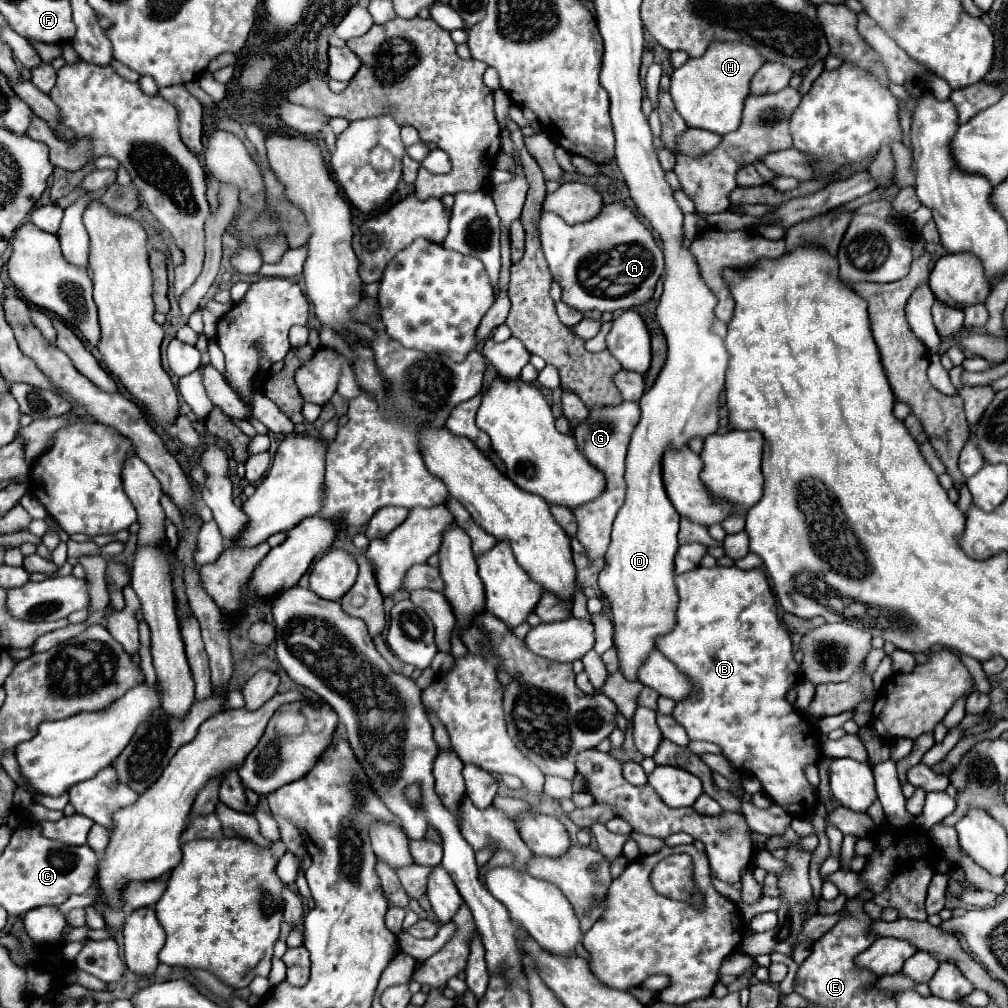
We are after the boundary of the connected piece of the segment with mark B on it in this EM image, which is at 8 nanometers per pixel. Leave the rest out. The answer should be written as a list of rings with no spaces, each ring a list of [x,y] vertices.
[[[716,565],[712,569],[706,569],[706,567],[696,567],[692,571],[686,571],[686,573],[680,573],[676,575],[676,589],[678,589],[678,595],[680,595],[680,603],[678,603],[678,609],[676,609],[676,629],[664,637],[658,637],[656,639],[656,645],[658,645],[658,651],[662,651],[682,673],[686,673],[692,683],[694,683],[694,691],[688,699],[676,703],[676,709],[672,713],[672,717],[686,729],[690,741],[710,741],[710,743],[716,743],[720,745],[722,749],[722,755],[738,769],[738,771],[746,771],[750,775],[754,775],[760,783],[762,783],[762,789],[764,789],[764,795],[780,805],[786,813],[790,815],[806,815],[818,801],[818,793],[816,793],[816,787],[810,785],[810,781],[806,779],[804,775],[804,769],[812,763],[818,763],[820,759],[820,735],[818,735],[818,741],[808,741],[808,733],[812,733],[814,725],[810,721],[806,721],[804,717],[800,717],[800,713],[796,713],[796,709],[786,701],[786,691],[792,683],[796,683],[800,679],[800,665],[794,661],[794,651],[792,651],[792,641],[790,641],[790,635],[788,631],[784,629],[782,621],[778,619],[778,613],[776,613],[776,599],[772,595],[772,589],[768,585],[768,579],[764,575],[762,569],[750,569],[750,571],[742,571],[738,569],[736,565],[732,567],[722,567],[722,565]]]

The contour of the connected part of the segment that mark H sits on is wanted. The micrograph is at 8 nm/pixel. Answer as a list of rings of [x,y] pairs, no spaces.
[[[714,41],[702,57],[690,57],[670,77],[670,95],[676,111],[684,117],[688,127],[706,129],[718,135],[726,135],[740,125],[744,99],[750,93],[750,81],[764,65],[764,57],[750,45]]]

